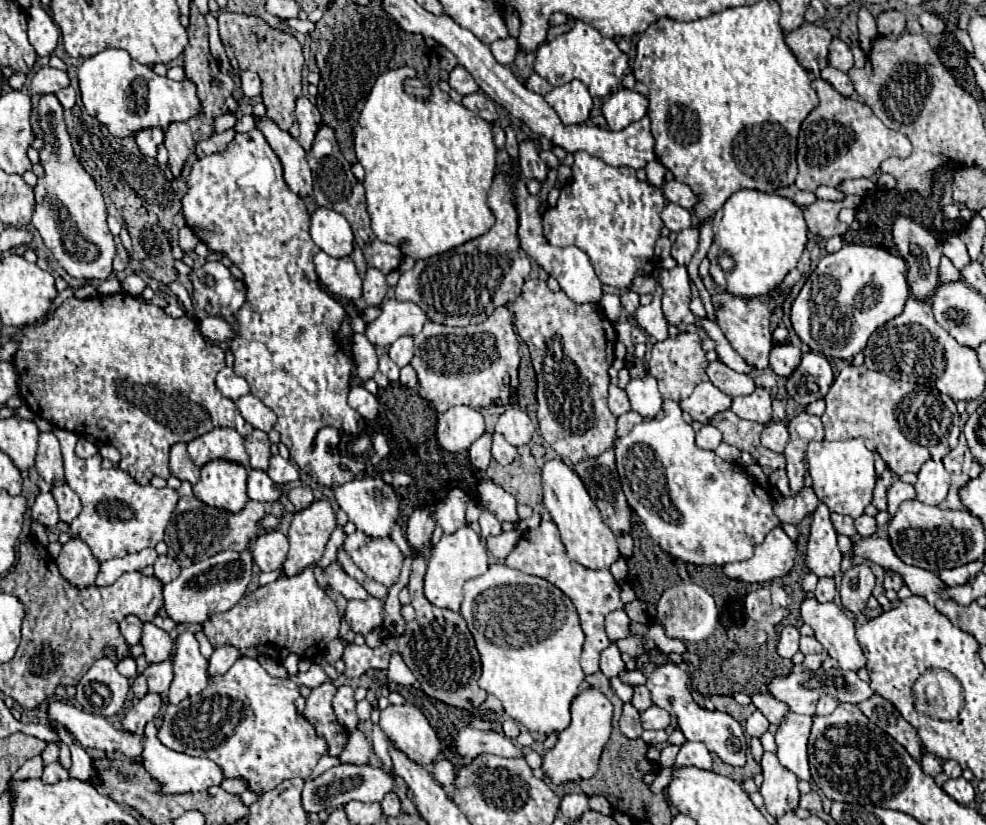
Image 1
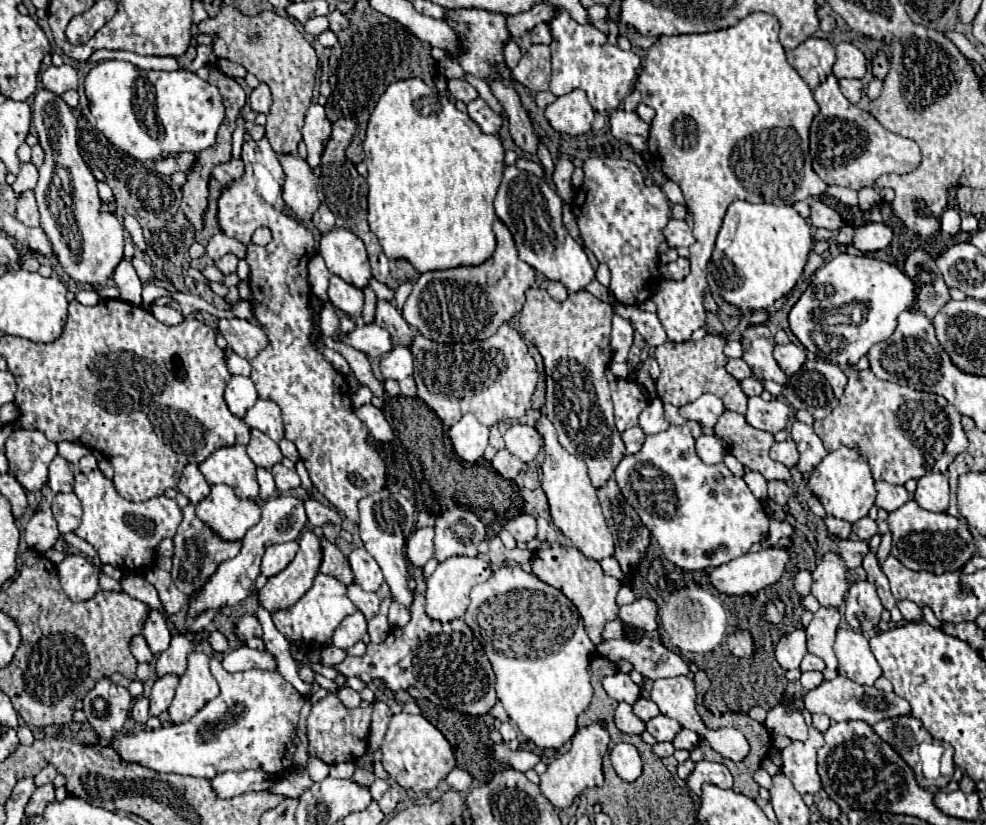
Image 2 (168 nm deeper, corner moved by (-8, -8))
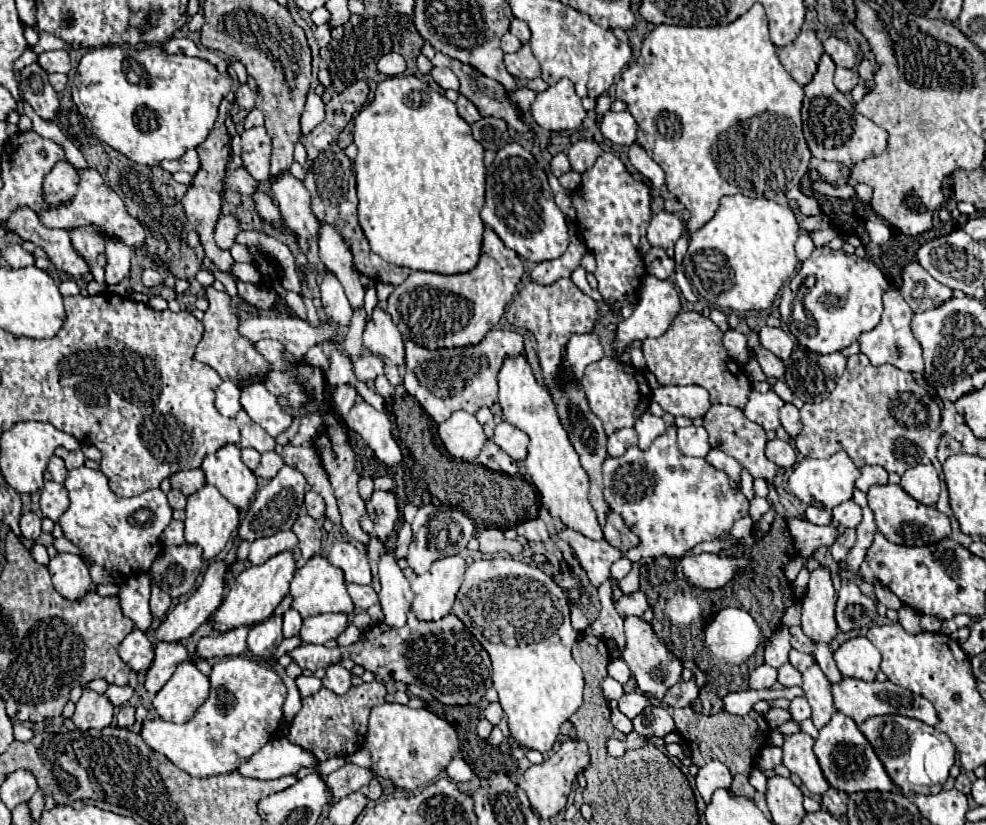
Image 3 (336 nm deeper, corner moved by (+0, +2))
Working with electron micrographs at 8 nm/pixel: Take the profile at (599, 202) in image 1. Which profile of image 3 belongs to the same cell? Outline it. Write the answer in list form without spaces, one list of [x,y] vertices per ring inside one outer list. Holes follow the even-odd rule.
[[[602,153],[596,163],[582,173],[582,185],[572,193],[578,231],[586,247],[594,251],[594,277],[598,279],[598,291],[606,299],[630,297],[640,287],[640,279],[636,277],[642,277],[646,269],[638,251],[638,243],[646,233],[648,221],[652,219],[650,201],[650,187],[642,181],[636,181],[614,153]]]

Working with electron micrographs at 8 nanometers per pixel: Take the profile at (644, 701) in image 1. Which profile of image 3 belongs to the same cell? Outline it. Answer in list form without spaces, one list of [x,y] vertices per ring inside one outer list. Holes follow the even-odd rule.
[[[632,691],[632,693],[624,693],[624,695],[620,697],[618,709],[620,709],[626,717],[634,719],[648,703],[650,703],[650,701],[646,699],[646,695],[642,695],[642,693],[638,693],[638,691]]]

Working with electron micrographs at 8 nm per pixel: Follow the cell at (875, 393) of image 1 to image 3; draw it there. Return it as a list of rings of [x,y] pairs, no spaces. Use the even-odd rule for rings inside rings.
[[[862,353],[848,357],[846,371],[830,397],[822,403],[804,405],[800,417],[804,427],[796,437],[796,449],[804,457],[826,459],[844,449],[858,467],[880,465],[888,473],[898,475],[918,463],[936,459],[942,439],[938,431],[942,421],[940,405],[914,381],[912,373],[904,373],[892,365],[874,367]]]

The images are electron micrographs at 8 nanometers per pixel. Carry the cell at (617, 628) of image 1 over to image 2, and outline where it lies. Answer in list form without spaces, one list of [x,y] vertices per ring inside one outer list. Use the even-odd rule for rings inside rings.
[[[610,621],[610,623],[606,623],[606,627],[602,631],[602,637],[604,639],[622,639],[622,635],[624,635],[622,627],[624,627],[622,621]]]

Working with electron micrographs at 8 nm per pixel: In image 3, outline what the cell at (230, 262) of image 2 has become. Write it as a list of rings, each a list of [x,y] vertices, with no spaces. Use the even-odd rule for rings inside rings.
[[[222,215],[216,225],[216,245],[220,249],[230,249],[234,245],[234,237],[238,233],[238,223],[232,215]]]

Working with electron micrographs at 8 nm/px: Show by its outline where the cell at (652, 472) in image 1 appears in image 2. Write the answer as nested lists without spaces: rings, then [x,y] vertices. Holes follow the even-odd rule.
[[[686,425],[668,427],[658,435],[648,435],[642,449],[634,455],[626,455],[616,471],[614,479],[624,495],[624,499],[638,513],[642,523],[648,527],[652,537],[660,545],[662,555],[684,571],[712,569],[728,563],[750,551],[754,543],[762,541],[762,533],[768,533],[768,513],[766,507],[752,495],[742,477],[734,477],[724,463],[704,465],[694,451],[694,437]]]

